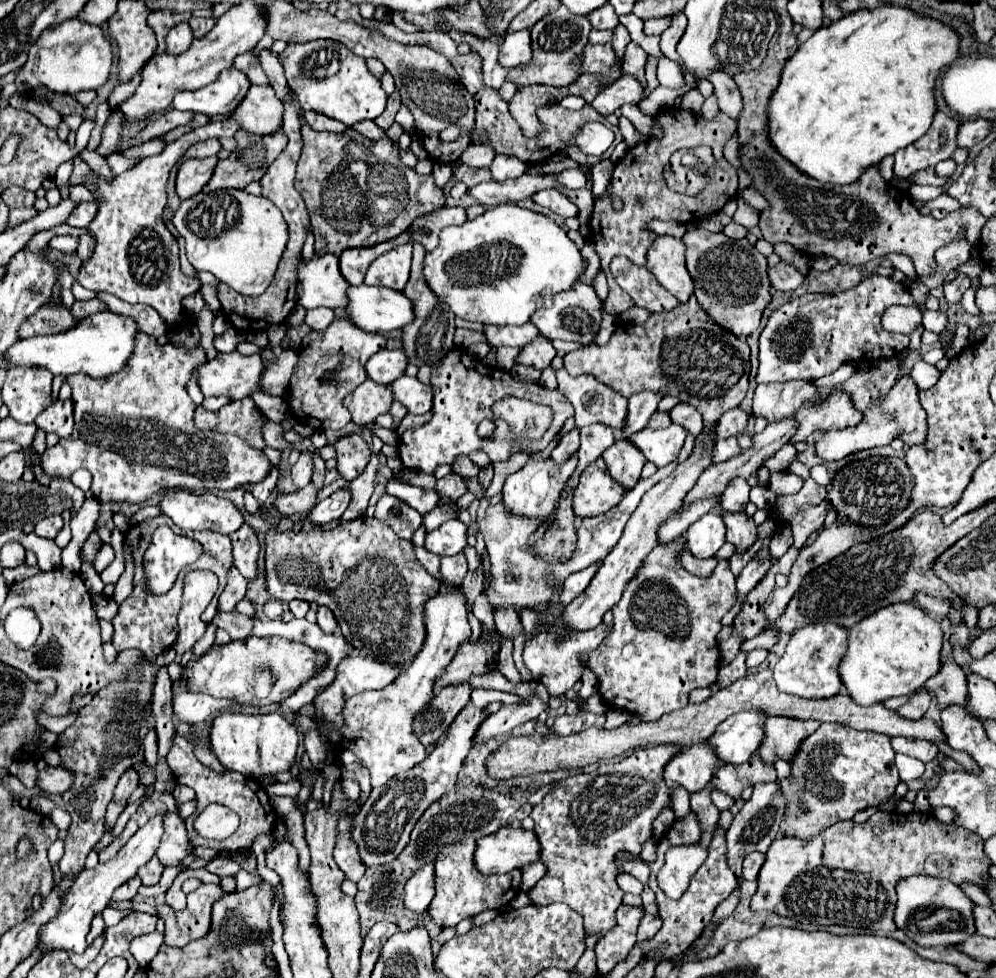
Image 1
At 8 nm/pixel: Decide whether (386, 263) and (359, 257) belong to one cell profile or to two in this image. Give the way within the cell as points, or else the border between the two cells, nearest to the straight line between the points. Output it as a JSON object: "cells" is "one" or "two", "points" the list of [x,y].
{"cells":"two","points":[[364,283],[367,268],[375,258],[378,258],[381,254],[395,246],[411,243]]}

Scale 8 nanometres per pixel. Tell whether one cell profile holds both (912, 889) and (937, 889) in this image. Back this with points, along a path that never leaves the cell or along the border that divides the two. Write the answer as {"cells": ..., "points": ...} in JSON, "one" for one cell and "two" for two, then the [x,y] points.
{"cells":"one","points":[[924,888]]}

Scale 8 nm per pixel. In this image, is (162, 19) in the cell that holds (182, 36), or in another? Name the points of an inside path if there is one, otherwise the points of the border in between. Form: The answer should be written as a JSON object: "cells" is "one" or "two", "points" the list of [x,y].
{"cells":"two","points":[[165,53],[165,38],[167,37],[169,30],[171,30],[171,28],[174,28],[177,24],[188,22]]}

